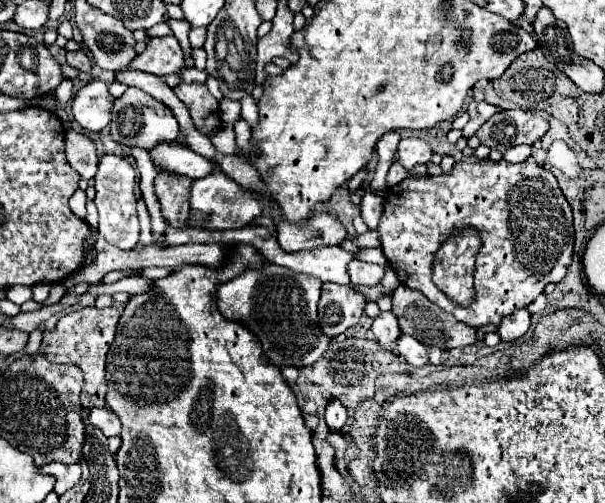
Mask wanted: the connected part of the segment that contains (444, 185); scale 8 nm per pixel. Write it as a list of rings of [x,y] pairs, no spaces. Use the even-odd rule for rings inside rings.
[[[533,157],[523,163],[501,161],[475,161],[461,159],[453,165],[449,173],[441,173],[437,177],[407,177],[401,183],[393,185],[385,193],[383,217],[377,227],[383,253],[397,273],[399,281],[411,289],[419,289],[432,303],[437,303],[443,311],[451,313],[457,321],[467,323],[471,327],[481,325],[497,325],[501,317],[511,315],[513,311],[527,307],[539,293],[543,293],[547,283],[559,283],[573,257],[573,213],[559,189],[555,175],[541,167]],[[461,227],[475,227],[481,233],[483,247],[475,262],[474,287],[477,297],[469,307],[457,307],[451,299],[441,293],[431,281],[431,265],[435,251],[447,239],[449,231]]]

